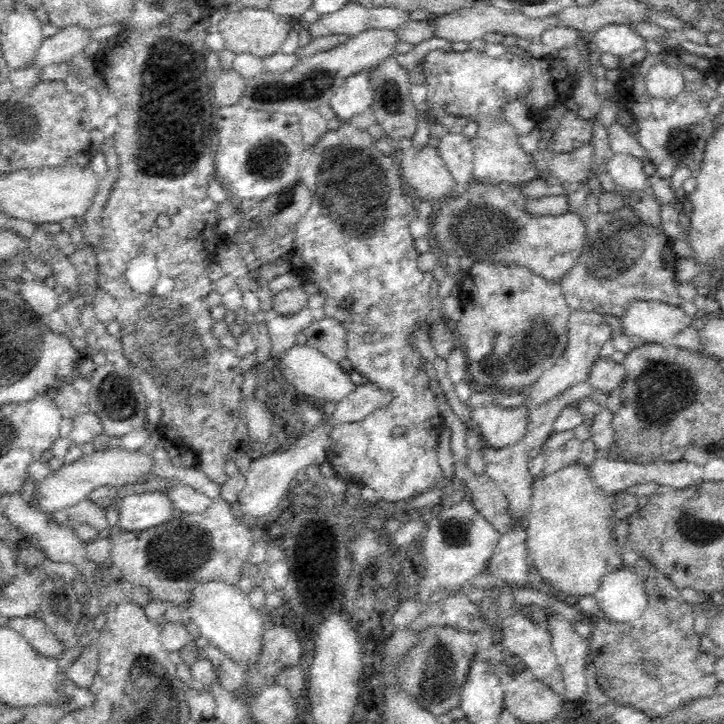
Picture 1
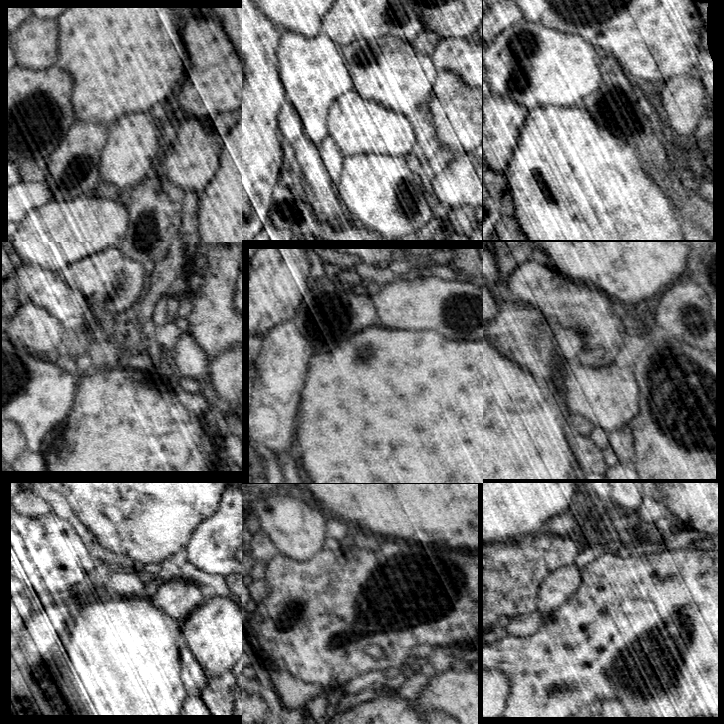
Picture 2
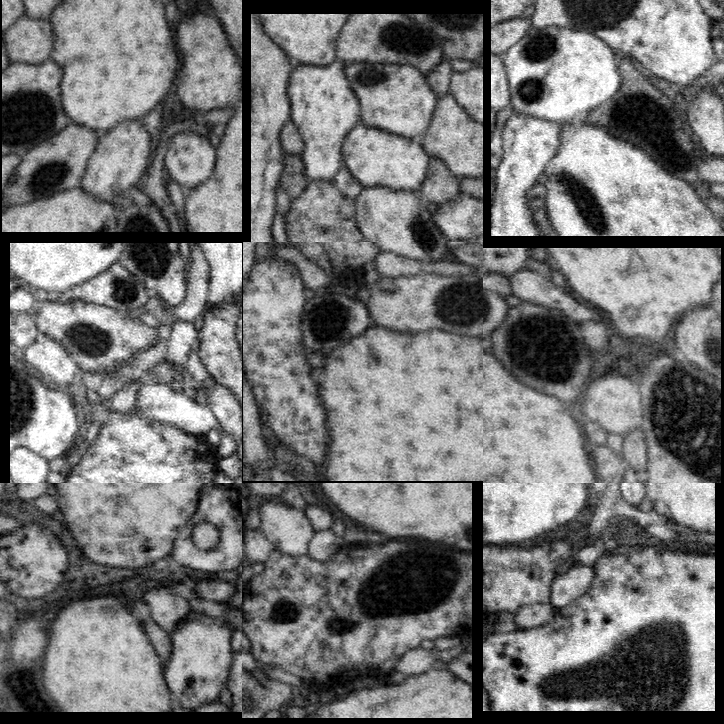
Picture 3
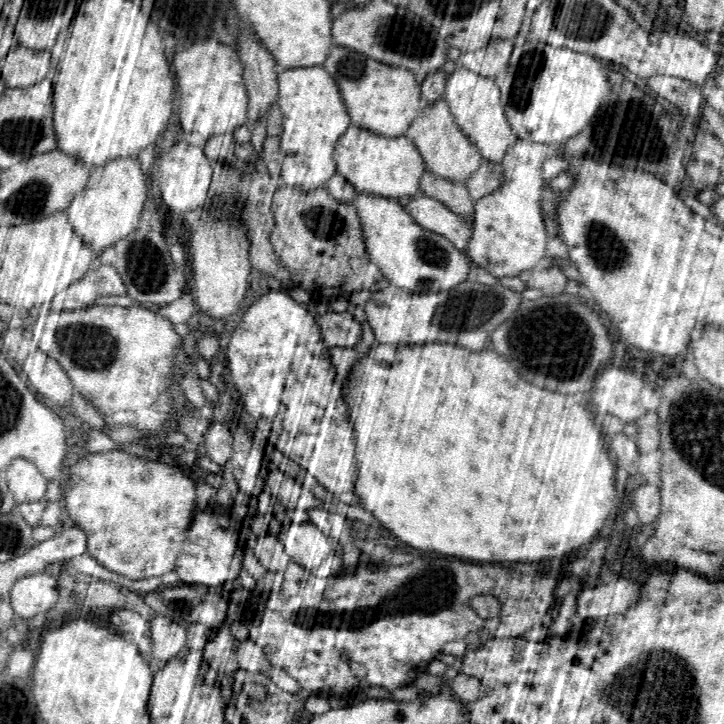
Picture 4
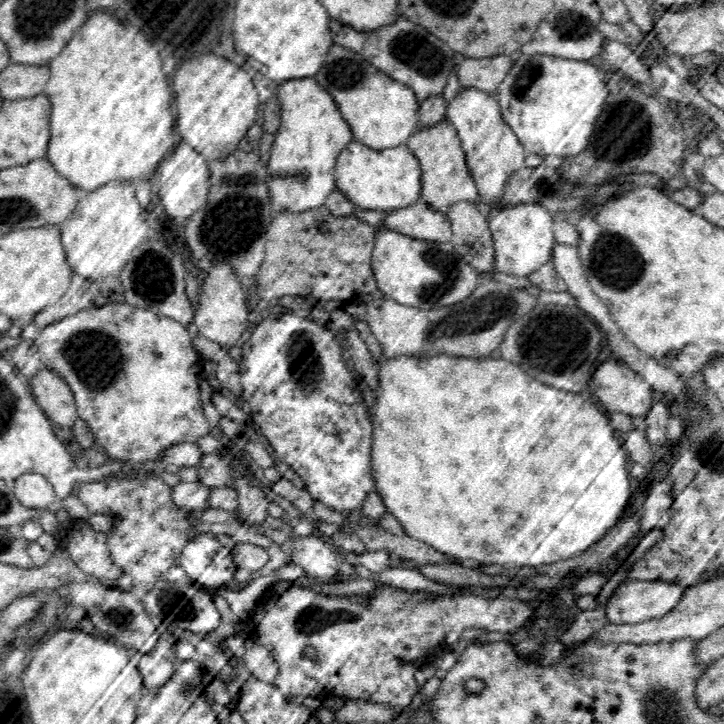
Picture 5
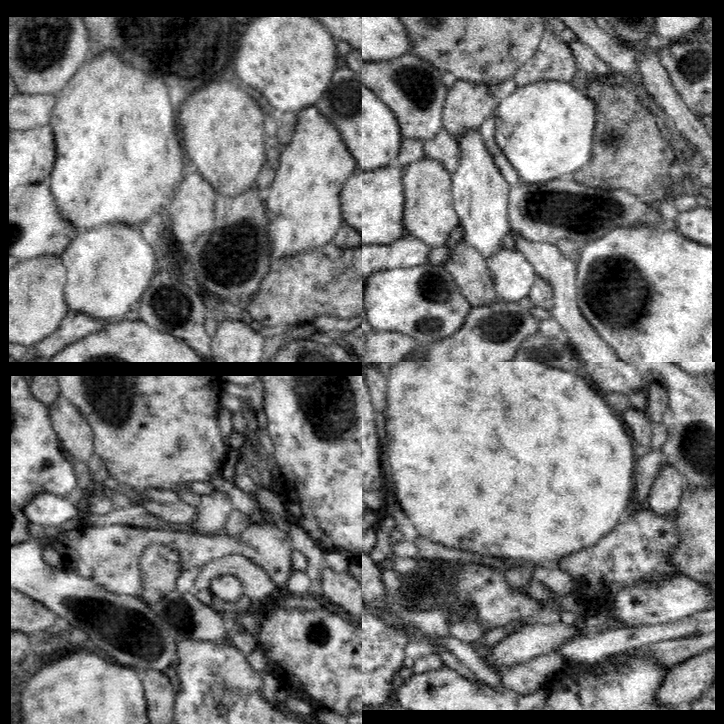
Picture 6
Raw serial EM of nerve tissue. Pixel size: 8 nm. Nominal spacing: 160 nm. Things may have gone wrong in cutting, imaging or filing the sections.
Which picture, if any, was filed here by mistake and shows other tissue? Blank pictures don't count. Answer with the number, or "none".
1

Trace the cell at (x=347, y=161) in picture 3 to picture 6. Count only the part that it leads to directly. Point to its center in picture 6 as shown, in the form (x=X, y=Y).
(x=368, y=207)

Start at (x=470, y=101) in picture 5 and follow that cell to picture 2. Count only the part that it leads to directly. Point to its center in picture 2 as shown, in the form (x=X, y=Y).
(x=474, y=62)

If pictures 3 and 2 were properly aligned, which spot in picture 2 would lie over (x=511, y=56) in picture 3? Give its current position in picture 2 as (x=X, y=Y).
(x=491, y=61)

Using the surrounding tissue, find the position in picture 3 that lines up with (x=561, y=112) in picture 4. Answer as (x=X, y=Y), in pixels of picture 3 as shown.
(x=569, y=106)

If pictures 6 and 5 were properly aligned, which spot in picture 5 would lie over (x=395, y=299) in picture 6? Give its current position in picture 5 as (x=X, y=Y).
(x=407, y=283)

